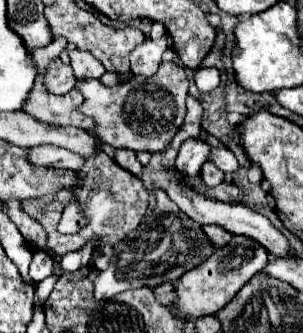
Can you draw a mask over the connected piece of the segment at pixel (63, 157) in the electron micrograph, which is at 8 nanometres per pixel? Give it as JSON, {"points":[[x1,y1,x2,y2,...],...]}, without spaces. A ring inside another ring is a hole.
{"points":[[40,145,40,147,30,147,28,149,28,157,30,163,34,165,42,165,42,167,54,167,54,169,80,169,84,163,84,157,56,147,56,145]]}

